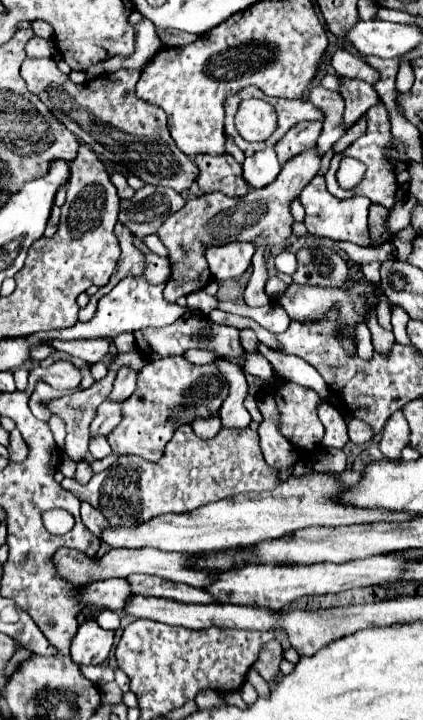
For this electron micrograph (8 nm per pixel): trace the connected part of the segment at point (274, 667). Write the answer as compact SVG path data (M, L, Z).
M270 640L266 646L262 646L258 660L254 662L254 668L258 670L258 674L272 684L272 680L278 678L280 672L280 660L282 660L282 646L276 640Z

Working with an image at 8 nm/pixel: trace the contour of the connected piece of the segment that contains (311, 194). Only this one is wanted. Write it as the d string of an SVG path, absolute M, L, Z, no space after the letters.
M316 176L312 178L312 182L304 188L304 192L300 194L300 202L306 210L306 228L312 236L318 238L330 238L330 240L346 240L358 246L370 246L370 236L368 236L368 208L370 208L370 200L356 194L352 198L346 200L338 200L336 196L332 196L326 190L326 182L324 178Z

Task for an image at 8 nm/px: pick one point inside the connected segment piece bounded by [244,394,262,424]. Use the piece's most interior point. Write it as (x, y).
(250, 404)

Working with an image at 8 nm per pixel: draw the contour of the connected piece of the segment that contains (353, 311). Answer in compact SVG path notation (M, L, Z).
M350 266L350 272L348 272L348 282L340 288L322 288L322 286L302 286L302 284L290 284L284 292L280 292L278 296L274 296L274 302L280 304L286 314L290 316L290 320L298 320L298 322L320 322L324 320L324 316L330 312L330 310L338 310L340 312L340 318L338 318L338 324L342 324L342 328L348 330L348 338L342 340L344 344L344 350L348 356L354 356L356 352L356 324L358 322L366 322L366 312L368 308L376 310L378 308L378 294L384 294L380 286L372 284L370 280L366 280L364 272L358 268L354 270Z

